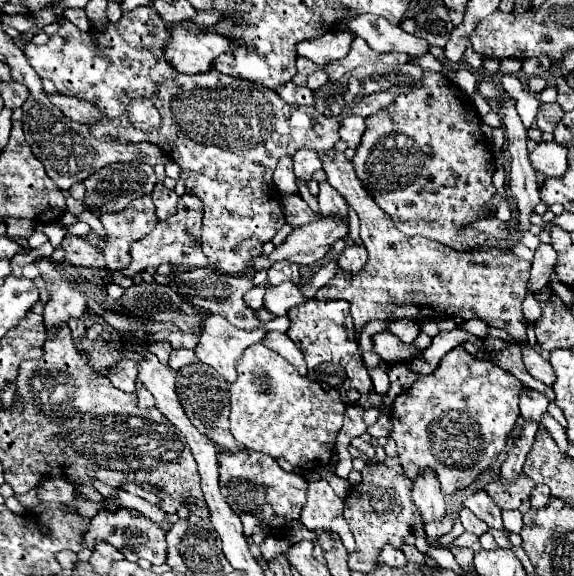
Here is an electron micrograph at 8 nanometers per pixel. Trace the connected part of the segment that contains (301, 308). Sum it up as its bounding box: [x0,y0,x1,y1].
[287,300,395,410]

